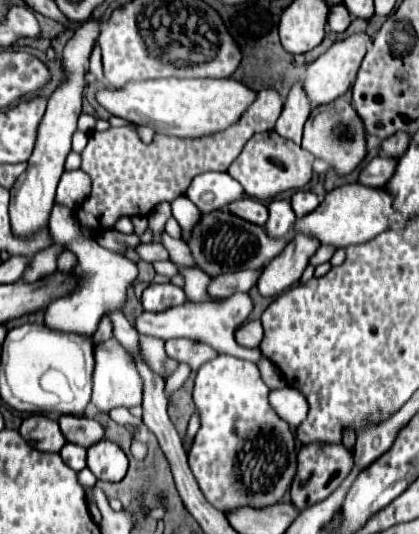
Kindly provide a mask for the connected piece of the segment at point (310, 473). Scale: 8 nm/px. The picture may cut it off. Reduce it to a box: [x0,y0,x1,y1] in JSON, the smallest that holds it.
[291,443,353,511]

